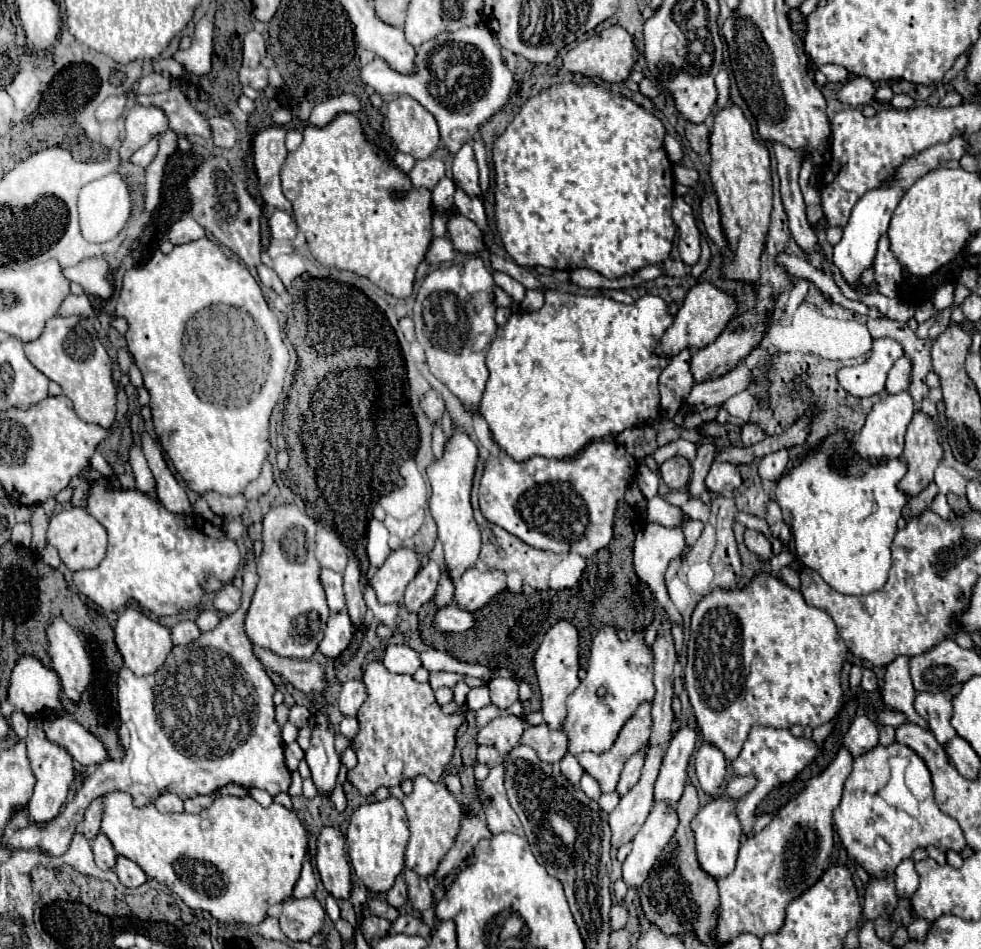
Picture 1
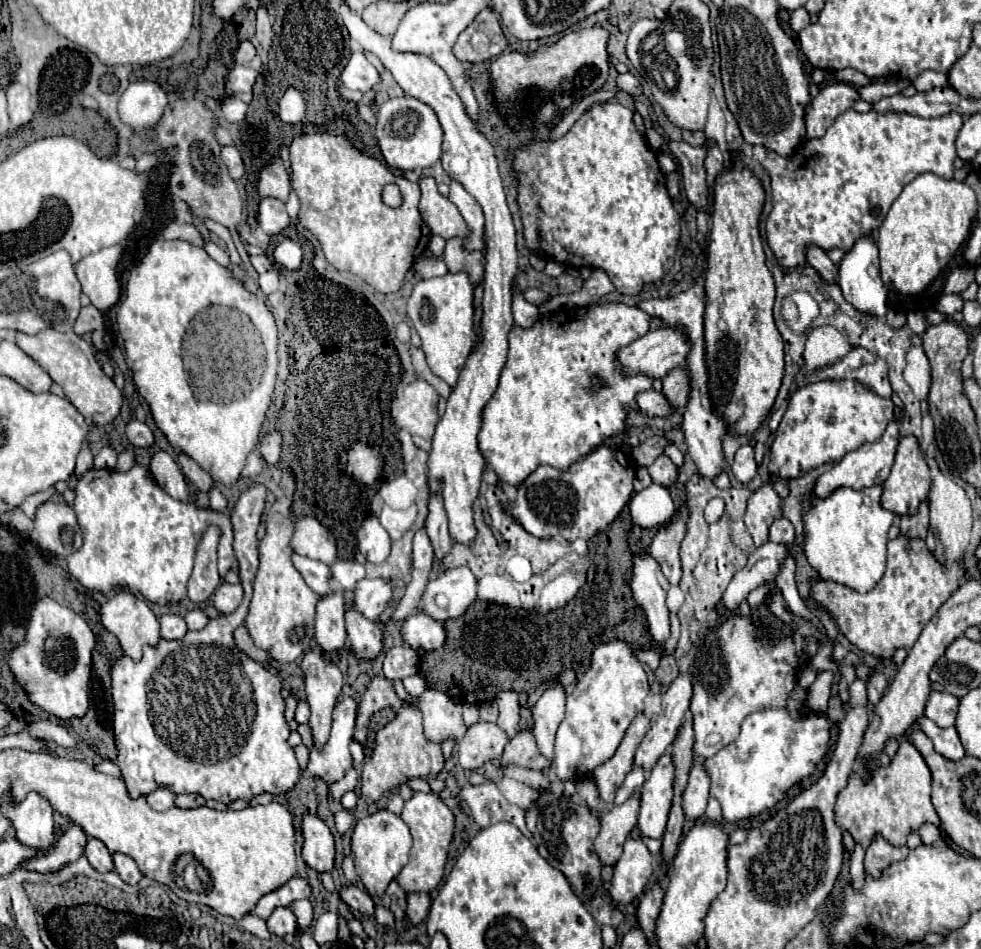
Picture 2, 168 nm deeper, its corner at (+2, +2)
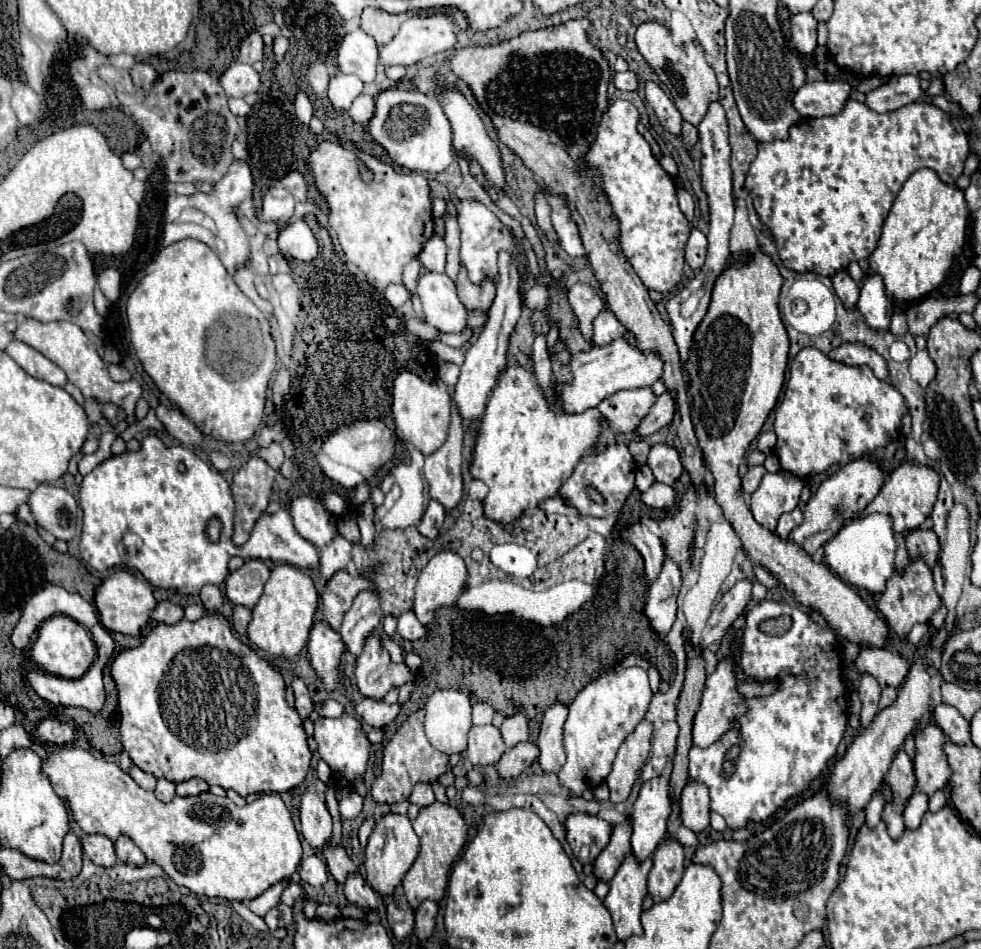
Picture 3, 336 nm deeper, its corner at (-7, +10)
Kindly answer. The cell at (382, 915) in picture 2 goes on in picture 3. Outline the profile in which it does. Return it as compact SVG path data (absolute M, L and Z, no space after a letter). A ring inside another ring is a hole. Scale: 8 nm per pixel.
M349 875L343 885L343 891L349 903L359 905L363 909L379 909L383 905L381 897L365 883L361 875Z

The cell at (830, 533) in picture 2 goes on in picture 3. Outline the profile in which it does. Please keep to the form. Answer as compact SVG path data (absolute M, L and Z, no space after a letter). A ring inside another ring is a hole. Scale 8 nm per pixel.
M881 513L849 519L823 545L823 549L825 549L825 561L837 577L841 577L849 585L867 589L869 593L881 593L885 589L885 581L891 577L895 569L897 543L895 543L893 519L891 515L881 515Z

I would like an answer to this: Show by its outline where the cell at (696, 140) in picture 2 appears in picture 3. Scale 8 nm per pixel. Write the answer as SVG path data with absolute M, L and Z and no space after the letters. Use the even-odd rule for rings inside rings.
M683 121L683 141L685 141L687 145L691 145L691 147L699 141L697 127L695 127L695 125L691 125L691 123L687 123L687 121Z

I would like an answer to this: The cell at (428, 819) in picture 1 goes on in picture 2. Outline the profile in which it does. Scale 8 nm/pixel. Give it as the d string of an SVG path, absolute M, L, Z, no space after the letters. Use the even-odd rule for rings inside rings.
M414 793L410 801L406 801L402 811L402 821L408 825L414 845L410 849L410 861L398 875L398 885L406 893L434 891L444 875L444 867L448 861L448 849L454 835L454 815L452 811L442 803L442 799L436 793Z

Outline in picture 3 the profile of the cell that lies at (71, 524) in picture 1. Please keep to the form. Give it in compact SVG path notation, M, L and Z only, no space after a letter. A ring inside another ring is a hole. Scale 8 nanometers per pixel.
M39 485L29 499L29 507L37 525L45 527L61 541L71 541L77 535L79 505L75 497L55 485Z

